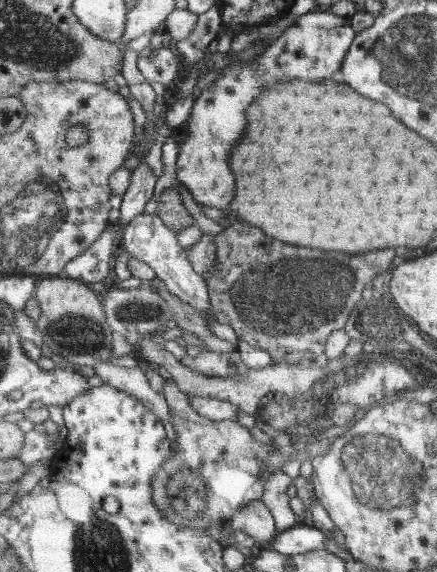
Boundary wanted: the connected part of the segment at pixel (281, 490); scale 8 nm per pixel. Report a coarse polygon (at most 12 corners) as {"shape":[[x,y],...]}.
{"shape":[[281,471],[265,482],[263,502],[280,531],[300,524],[287,494],[293,479]]}

